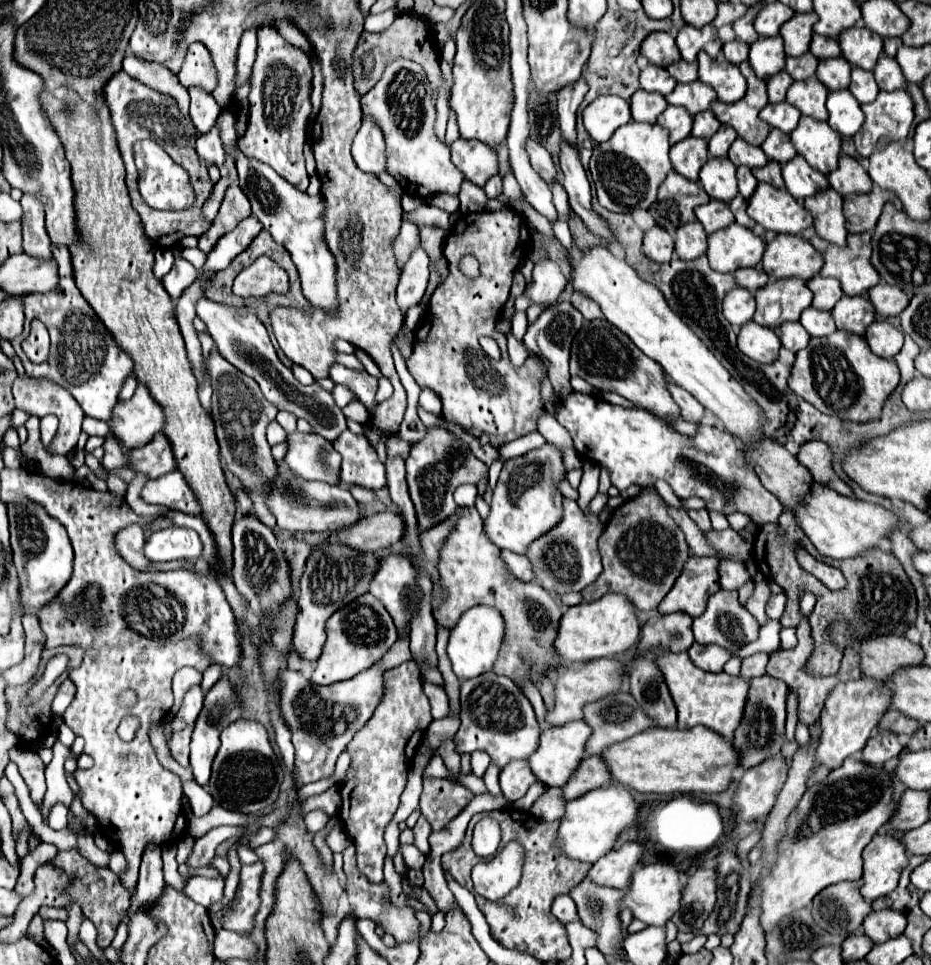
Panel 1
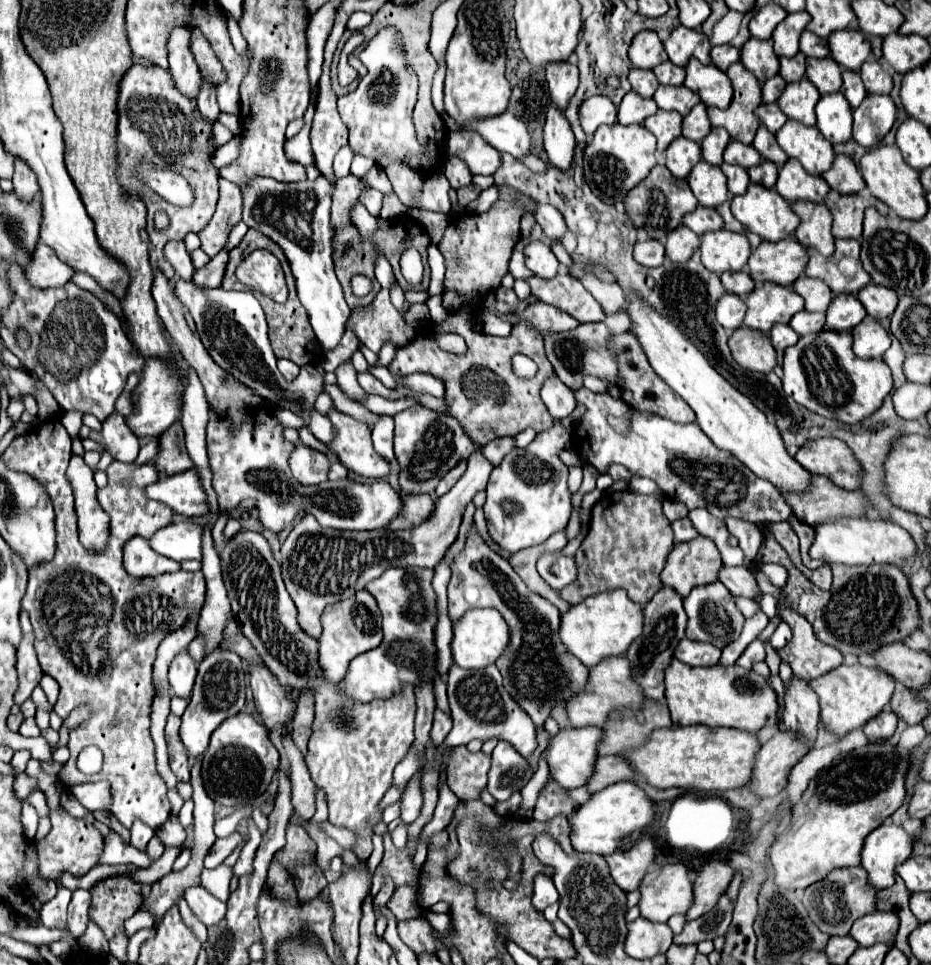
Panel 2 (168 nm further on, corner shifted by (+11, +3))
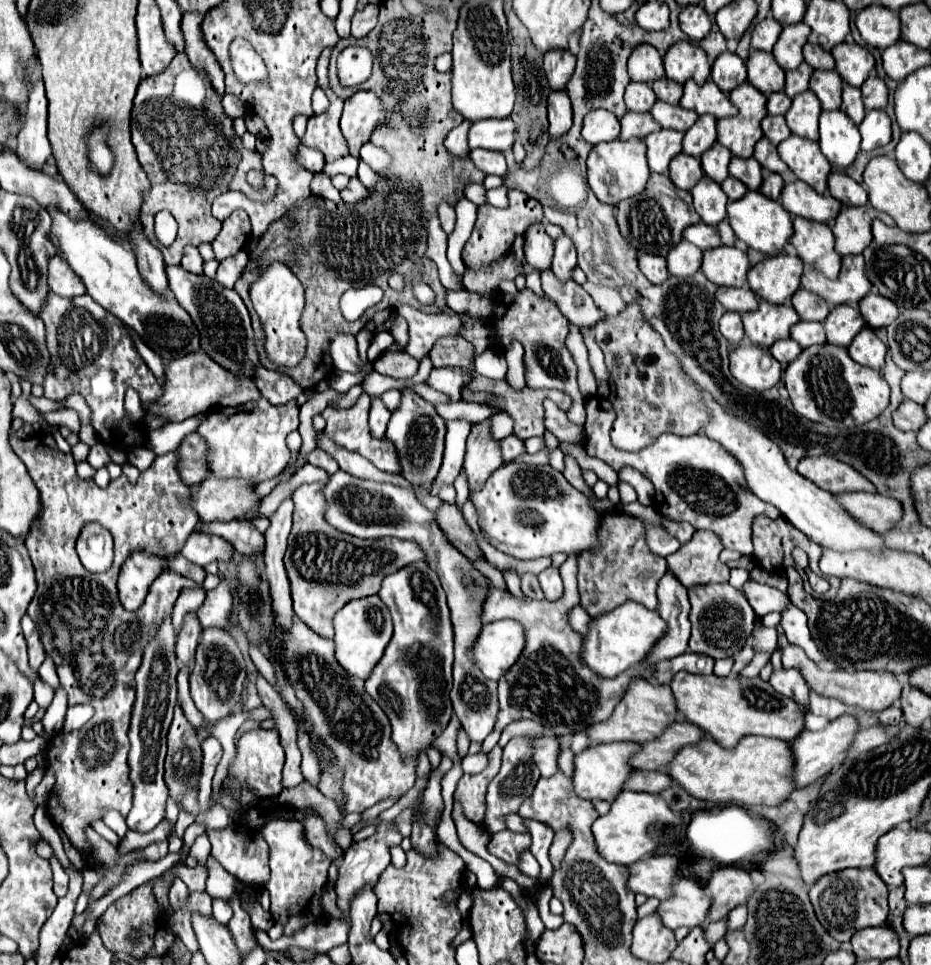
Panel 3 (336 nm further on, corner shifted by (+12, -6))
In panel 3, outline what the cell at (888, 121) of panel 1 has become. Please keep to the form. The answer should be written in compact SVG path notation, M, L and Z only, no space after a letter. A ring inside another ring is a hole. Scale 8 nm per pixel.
M884 109L868 111L864 121L860 123L860 135L862 135L862 151L872 151L876 147L890 143L892 131L888 113Z

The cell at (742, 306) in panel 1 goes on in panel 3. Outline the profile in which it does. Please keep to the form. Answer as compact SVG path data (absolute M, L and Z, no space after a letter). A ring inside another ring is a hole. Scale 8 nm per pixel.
M726 311L720 319L720 333L730 341L730 343L740 343L744 339L742 331L742 315L734 311Z

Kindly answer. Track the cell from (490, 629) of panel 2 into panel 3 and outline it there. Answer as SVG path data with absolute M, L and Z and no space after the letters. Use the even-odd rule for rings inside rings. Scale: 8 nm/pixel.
M492 621L482 627L466 655L484 673L484 677L498 681L522 653L522 643L524 635L520 623Z

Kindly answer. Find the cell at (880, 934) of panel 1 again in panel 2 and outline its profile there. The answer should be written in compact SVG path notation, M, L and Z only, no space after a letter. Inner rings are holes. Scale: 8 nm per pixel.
M877 910L857 920L851 928L851 936L859 942L859 946L873 946L877 942L893 946L897 930L899 930L899 918L891 912Z

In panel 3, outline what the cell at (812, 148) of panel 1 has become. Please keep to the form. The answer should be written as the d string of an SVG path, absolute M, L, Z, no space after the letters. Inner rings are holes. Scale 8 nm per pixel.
M790 135L778 145L778 155L790 167L790 171L808 183L816 193L826 191L826 179L832 167L824 159L816 141L802 139L800 135Z

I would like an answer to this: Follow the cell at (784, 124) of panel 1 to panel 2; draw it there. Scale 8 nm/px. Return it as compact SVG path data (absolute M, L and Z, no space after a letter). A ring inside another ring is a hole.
M761 104L761 106L755 110L755 114L757 114L759 120L767 126L767 130L773 132L773 134L787 122L787 116L779 110L777 104Z

